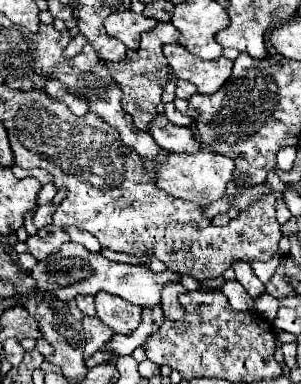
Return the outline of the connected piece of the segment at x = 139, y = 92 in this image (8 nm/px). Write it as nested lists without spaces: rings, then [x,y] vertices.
[[[156,23],[156,27],[148,33],[142,35],[140,39],[140,47],[136,51],[128,51],[126,59],[120,63],[108,63],[112,77],[116,77],[118,85],[122,87],[122,109],[132,115],[134,125],[140,131],[146,131],[150,127],[150,121],[156,117],[156,105],[160,103],[164,85],[168,83],[168,61],[162,55],[162,45],[164,43],[174,43],[178,41],[180,33],[176,31],[176,27],[172,23]]]

